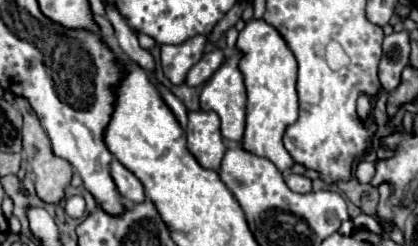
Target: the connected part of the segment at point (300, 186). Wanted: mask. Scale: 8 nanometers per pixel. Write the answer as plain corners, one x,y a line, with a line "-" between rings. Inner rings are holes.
289,174
289,176
285,178
285,182
287,182
287,186
289,186
293,192
297,192
297,194
307,194
307,192
311,192
311,180
305,178
305,176

